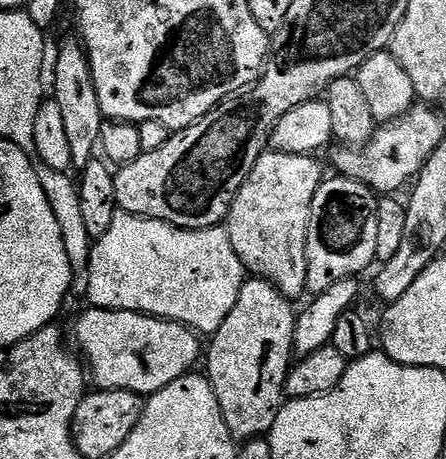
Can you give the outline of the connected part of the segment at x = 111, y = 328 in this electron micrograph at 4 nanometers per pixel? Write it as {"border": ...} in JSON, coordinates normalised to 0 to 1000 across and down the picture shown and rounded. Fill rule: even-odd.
{"border":[[[202,669],[200,680],[191,680],[173,697],[173,708],[164,715],[164,732],[173,739],[170,756],[177,760],[179,773],[186,778],[188,791],[195,795],[197,817],[204,821],[220,847],[233,850],[240,845],[265,845],[267,850],[285,850],[287,854],[305,854],[309,863],[318,867],[332,867],[343,856],[365,850],[365,841],[374,841],[383,832],[392,832],[406,819],[422,819],[435,808],[433,802],[442,793],[442,782],[453,782],[455,776],[455,749],[446,743],[444,725],[435,723],[433,717],[422,715],[415,706],[395,706],[390,697],[361,697],[352,688],[325,688],[318,680],[251,680],[247,671],[213,671]]]}

